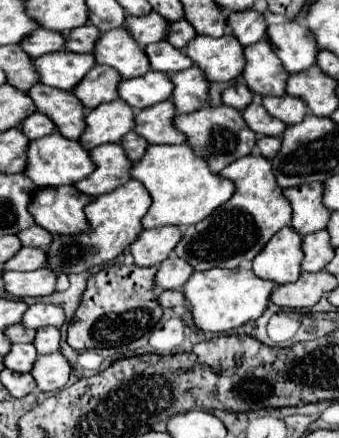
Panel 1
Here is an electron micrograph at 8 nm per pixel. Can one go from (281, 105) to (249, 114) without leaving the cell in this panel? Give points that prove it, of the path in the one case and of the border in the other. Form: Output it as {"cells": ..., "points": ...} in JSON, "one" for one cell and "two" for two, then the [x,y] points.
{"cells":"two","points":[[259,99],[261,103],[264,105],[264,108],[273,117],[279,118],[282,122],[285,122],[288,125]]}

